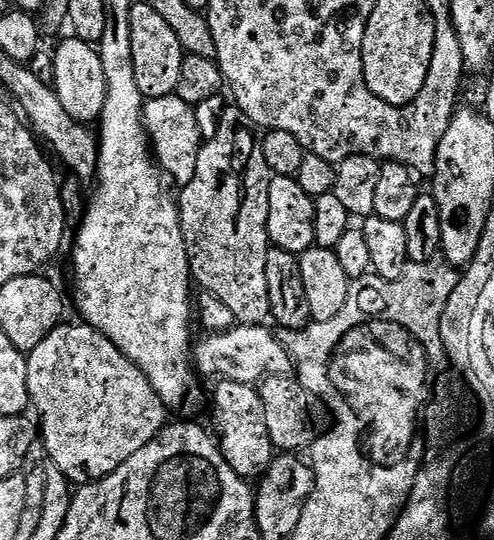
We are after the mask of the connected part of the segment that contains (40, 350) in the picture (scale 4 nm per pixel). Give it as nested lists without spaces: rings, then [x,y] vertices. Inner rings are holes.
[[[83,322],[61,323],[32,352],[27,353],[28,398],[31,407],[40,415],[40,436],[44,439],[47,459],[73,485],[90,484],[101,480],[122,462],[126,462],[142,446],[146,446],[166,427],[166,409],[150,382],[127,358],[109,342],[97,328]]]

